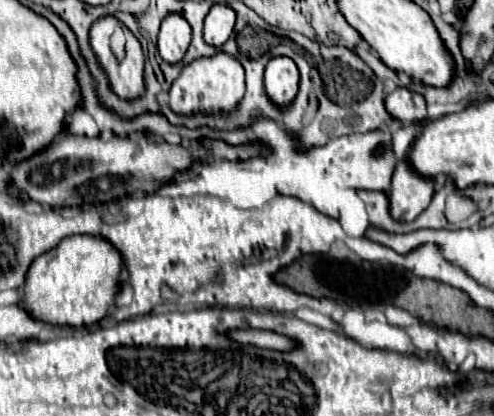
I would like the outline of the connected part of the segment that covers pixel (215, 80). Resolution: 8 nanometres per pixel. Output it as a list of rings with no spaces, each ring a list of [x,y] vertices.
[[[216,52],[212,56],[202,56],[184,66],[184,70],[170,88],[170,106],[178,114],[192,114],[198,110],[220,112],[220,110],[234,110],[242,96],[244,96],[242,62],[228,52]]]

